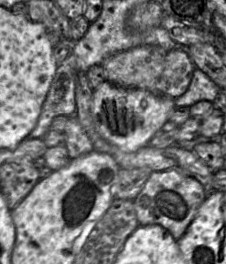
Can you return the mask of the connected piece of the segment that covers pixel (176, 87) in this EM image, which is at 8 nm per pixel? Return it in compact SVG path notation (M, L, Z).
M179 47L166 54L162 74L156 82L156 93L153 94L178 98L186 92L196 69L186 48Z

